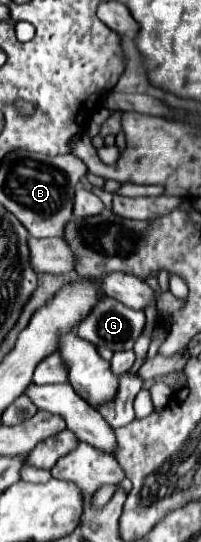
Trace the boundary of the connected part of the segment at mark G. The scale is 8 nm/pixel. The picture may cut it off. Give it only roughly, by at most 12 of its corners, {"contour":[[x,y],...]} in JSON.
{"contour":[[103,298],[77,326],[95,346],[129,350],[145,314]]}

